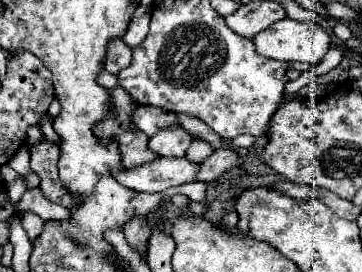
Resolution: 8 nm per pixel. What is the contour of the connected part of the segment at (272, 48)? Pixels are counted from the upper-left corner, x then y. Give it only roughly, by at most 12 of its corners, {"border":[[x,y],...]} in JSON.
{"border":[[290,17],[252,41],[278,61],[316,65],[332,47],[320,25]]}

